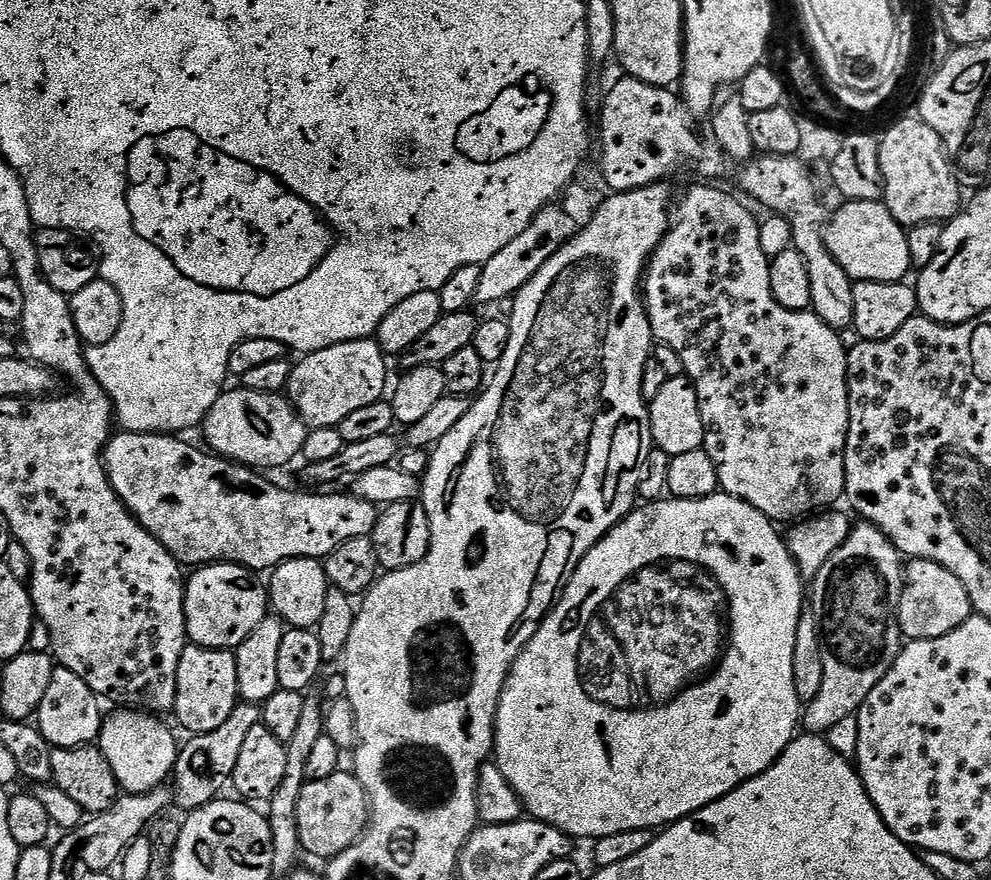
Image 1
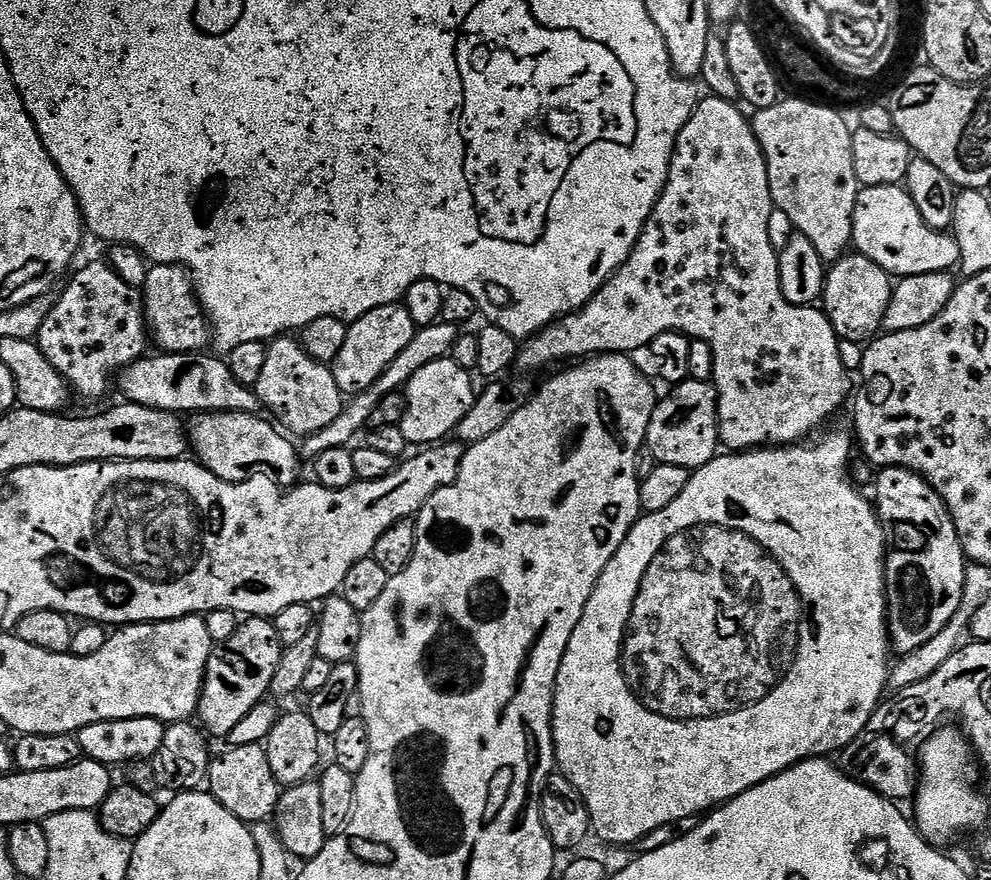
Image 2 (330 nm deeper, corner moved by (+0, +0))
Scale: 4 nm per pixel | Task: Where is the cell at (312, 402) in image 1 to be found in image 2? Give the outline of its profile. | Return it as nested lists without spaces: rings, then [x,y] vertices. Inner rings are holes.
[[[403,303],[378,306],[378,310],[370,310],[370,314],[351,321],[346,342],[342,345],[338,358],[334,358],[330,365],[334,382],[338,382],[338,390],[348,398],[361,396],[366,390],[370,390],[370,386],[374,386],[374,382],[378,382],[381,374],[388,369],[390,362],[394,362],[394,358],[398,358],[398,354],[406,350],[416,329],[414,318],[410,318],[410,310]]]

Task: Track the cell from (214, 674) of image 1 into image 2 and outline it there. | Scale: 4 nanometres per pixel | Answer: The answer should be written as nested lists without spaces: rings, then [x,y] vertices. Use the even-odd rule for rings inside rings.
[[[268,618],[245,619],[234,638],[213,647],[198,709],[199,723],[209,737],[228,737],[230,730],[234,730],[234,726],[238,726],[238,722],[271,693],[281,651],[276,625]]]

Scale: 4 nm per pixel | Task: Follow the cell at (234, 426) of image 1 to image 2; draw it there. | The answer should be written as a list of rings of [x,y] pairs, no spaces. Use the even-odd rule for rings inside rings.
[[[288,334],[268,344],[262,378],[258,378],[254,391],[259,403],[276,415],[275,423],[296,438],[313,436],[318,430],[326,430],[326,426],[342,414],[346,403],[344,393],[338,390],[338,382],[334,382],[331,367],[310,358],[299,339]]]

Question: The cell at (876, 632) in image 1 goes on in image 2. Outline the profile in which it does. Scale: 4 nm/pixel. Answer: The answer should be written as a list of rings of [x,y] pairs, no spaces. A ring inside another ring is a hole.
[[[880,468],[876,476],[876,496],[874,507],[880,516],[890,548],[896,553],[886,560],[888,582],[888,638],[893,653],[907,654],[926,646],[954,618],[964,600],[966,582],[966,557],[954,518],[946,502],[918,472],[909,468]]]

